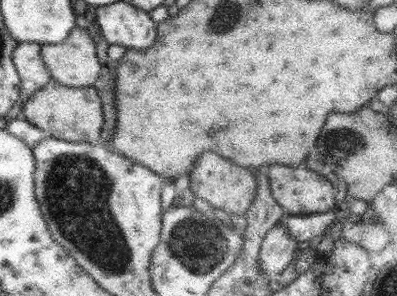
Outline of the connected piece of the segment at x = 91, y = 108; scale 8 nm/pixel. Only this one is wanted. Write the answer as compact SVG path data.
M53 78L45 88L41 88L29 101L25 102L23 114L31 123L52 133L53 137L69 142L97 143L105 125L105 111L99 91L94 86L71 87Z

